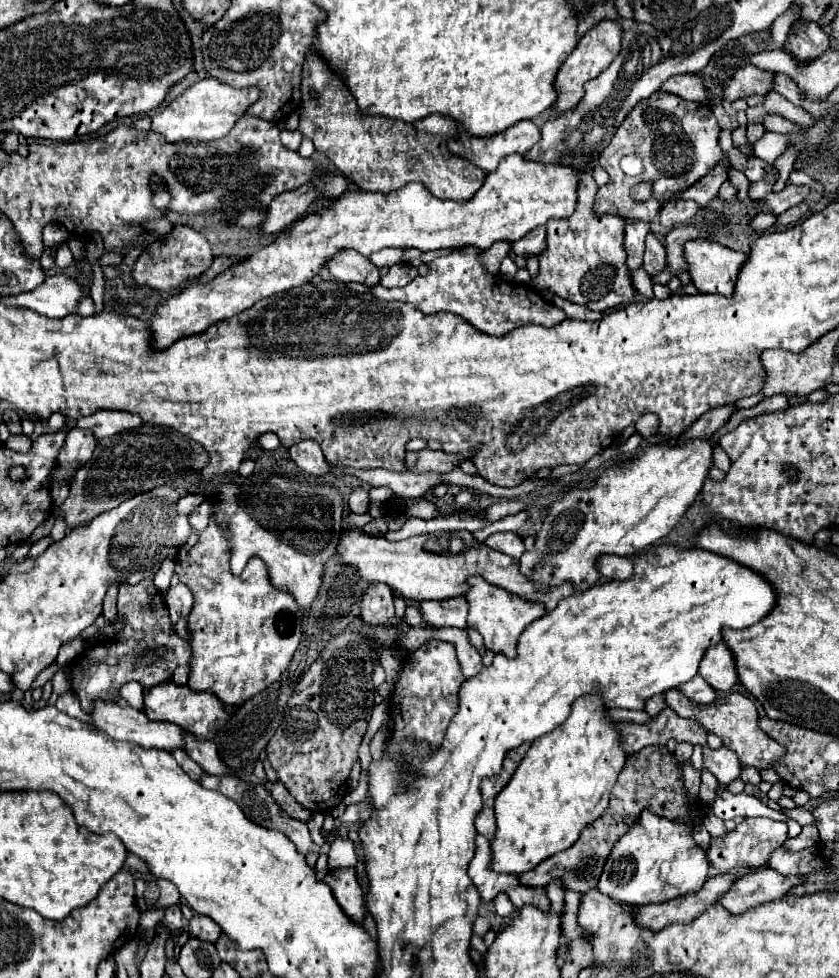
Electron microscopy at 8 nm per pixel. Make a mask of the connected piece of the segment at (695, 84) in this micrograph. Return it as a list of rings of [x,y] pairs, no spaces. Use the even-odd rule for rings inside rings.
[[[700,74],[672,76],[670,80],[666,80],[666,84],[662,84],[662,90],[674,92],[674,94],[682,96],[684,100],[692,100],[692,102],[700,102],[700,104],[706,104],[710,100],[706,82],[700,78]]]

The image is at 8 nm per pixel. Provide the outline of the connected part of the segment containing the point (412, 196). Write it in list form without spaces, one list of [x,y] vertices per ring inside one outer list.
[[[510,154],[500,160],[498,168],[486,176],[484,186],[474,194],[474,200],[466,204],[438,200],[422,184],[408,184],[390,194],[346,192],[332,208],[320,208],[302,216],[290,228],[284,228],[274,242],[230,266],[208,284],[190,284],[158,304],[150,318],[150,346],[156,352],[166,350],[176,340],[204,332],[210,324],[254,306],[260,298],[306,284],[342,248],[354,248],[362,256],[368,256],[386,246],[420,248],[424,252],[462,246],[484,250],[498,240],[520,240],[526,232],[546,224],[550,218],[570,218],[578,202],[580,174],[592,168],[592,164],[586,168],[540,164],[526,160],[522,154]]]

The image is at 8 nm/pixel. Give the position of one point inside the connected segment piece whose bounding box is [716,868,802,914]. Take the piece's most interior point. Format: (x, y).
(753, 889)

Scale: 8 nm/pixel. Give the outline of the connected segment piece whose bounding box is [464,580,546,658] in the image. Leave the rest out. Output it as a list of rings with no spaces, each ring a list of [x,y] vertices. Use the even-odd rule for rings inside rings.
[[[468,580],[470,590],[464,594],[470,604],[470,616],[468,626],[478,630],[484,638],[484,646],[492,650],[494,654],[504,654],[506,658],[518,656],[518,638],[524,632],[524,628],[534,622],[536,618],[546,614],[546,608],[542,602],[532,602],[522,596],[516,596],[504,588],[498,588],[494,584],[488,584],[486,580]]]

